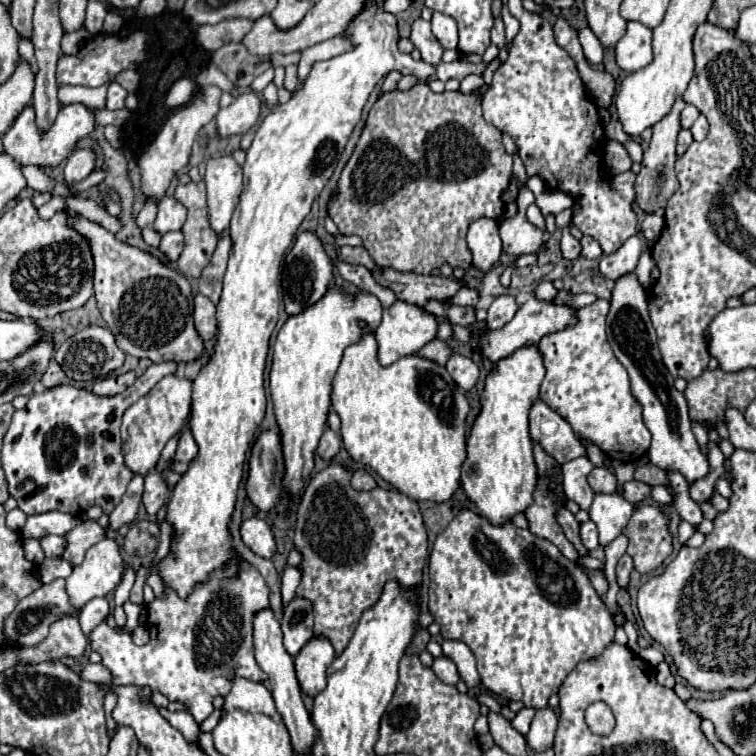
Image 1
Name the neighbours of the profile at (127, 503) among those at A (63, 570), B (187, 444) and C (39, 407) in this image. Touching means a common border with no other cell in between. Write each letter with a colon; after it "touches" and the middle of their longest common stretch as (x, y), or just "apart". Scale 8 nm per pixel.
A: apart
B: apart
C: touches (123, 495)

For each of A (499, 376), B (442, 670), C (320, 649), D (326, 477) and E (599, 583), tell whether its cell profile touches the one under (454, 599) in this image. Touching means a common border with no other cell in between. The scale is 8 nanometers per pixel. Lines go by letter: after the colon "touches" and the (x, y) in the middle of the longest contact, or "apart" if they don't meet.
A: touches (490, 521)
B: apart
C: apart
D: touches (428, 554)
E: touches (592, 584)

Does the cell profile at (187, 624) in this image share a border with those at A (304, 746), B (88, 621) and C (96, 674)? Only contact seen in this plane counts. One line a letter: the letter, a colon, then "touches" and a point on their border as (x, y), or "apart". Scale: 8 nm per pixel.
A: touches (253, 645)
B: touches (95, 627)
C: touches (108, 669)

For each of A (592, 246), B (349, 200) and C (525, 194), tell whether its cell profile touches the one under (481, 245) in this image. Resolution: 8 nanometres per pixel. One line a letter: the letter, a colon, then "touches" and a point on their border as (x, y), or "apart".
A: apart
B: touches (467, 233)
C: touches (500, 238)

